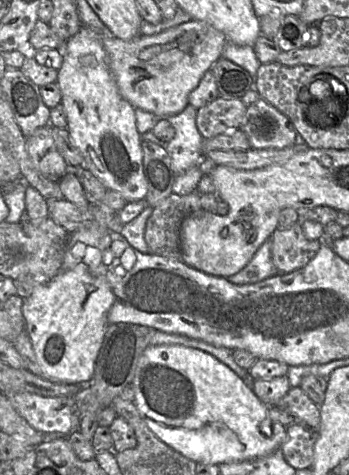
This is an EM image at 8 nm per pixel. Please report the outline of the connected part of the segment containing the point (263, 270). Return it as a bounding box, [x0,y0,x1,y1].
[227,237,278,285]

